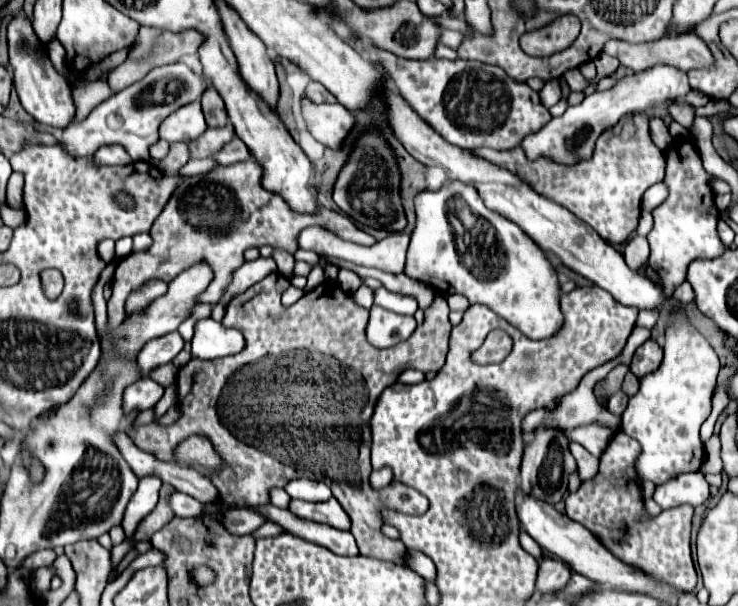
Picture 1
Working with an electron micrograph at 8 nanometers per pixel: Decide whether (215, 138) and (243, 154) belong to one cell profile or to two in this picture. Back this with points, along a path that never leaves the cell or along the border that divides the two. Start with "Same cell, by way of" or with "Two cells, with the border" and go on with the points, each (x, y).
Two cells, with the border (212, 158), (212, 156), (216, 155), (223, 148), (223, 145), (226, 145), (232, 138), (234, 138), (234, 136)

